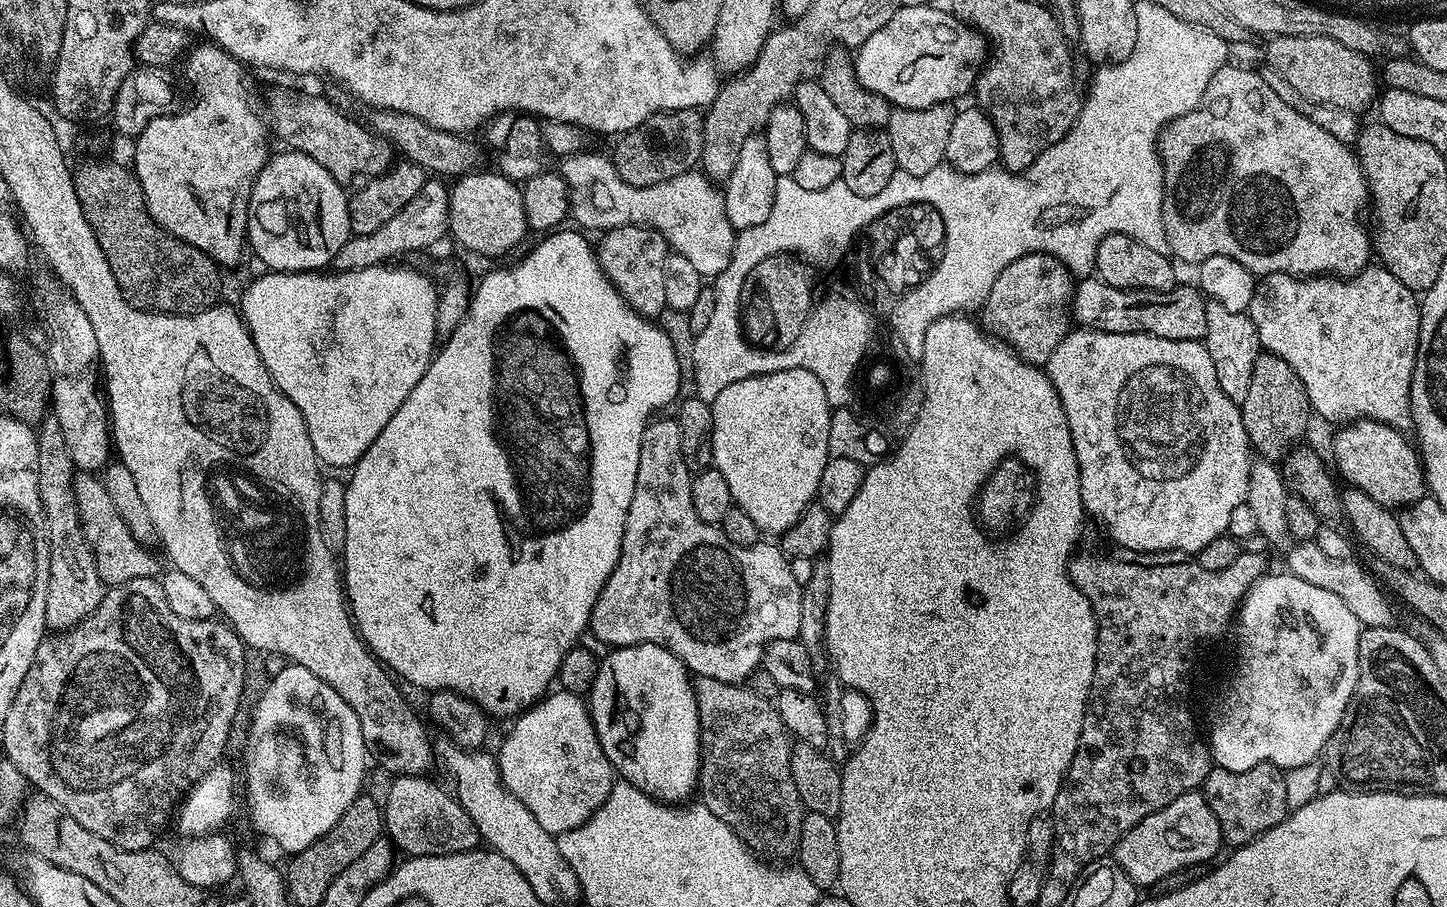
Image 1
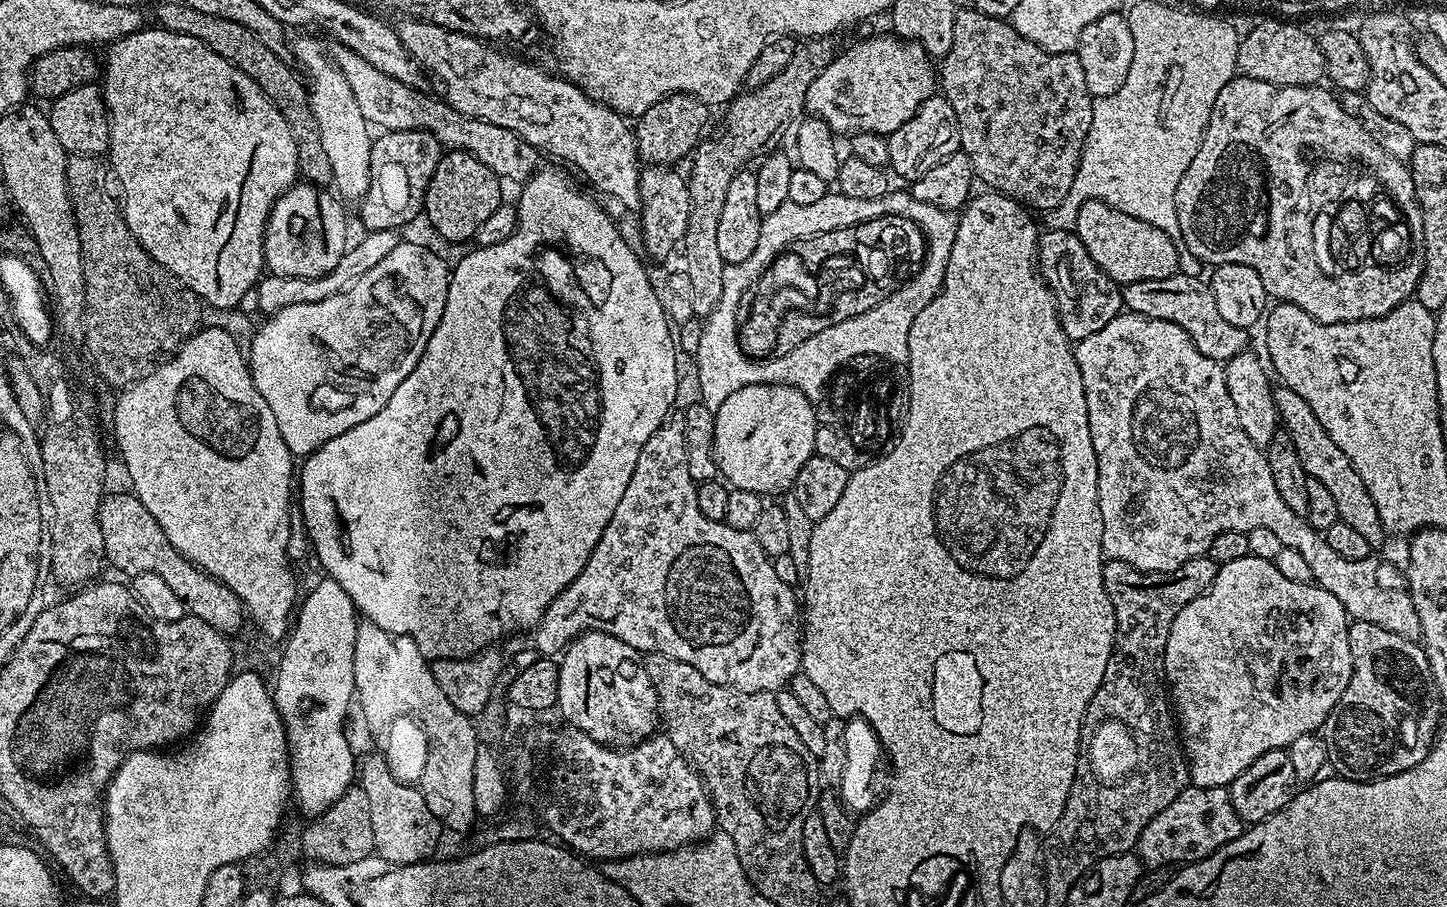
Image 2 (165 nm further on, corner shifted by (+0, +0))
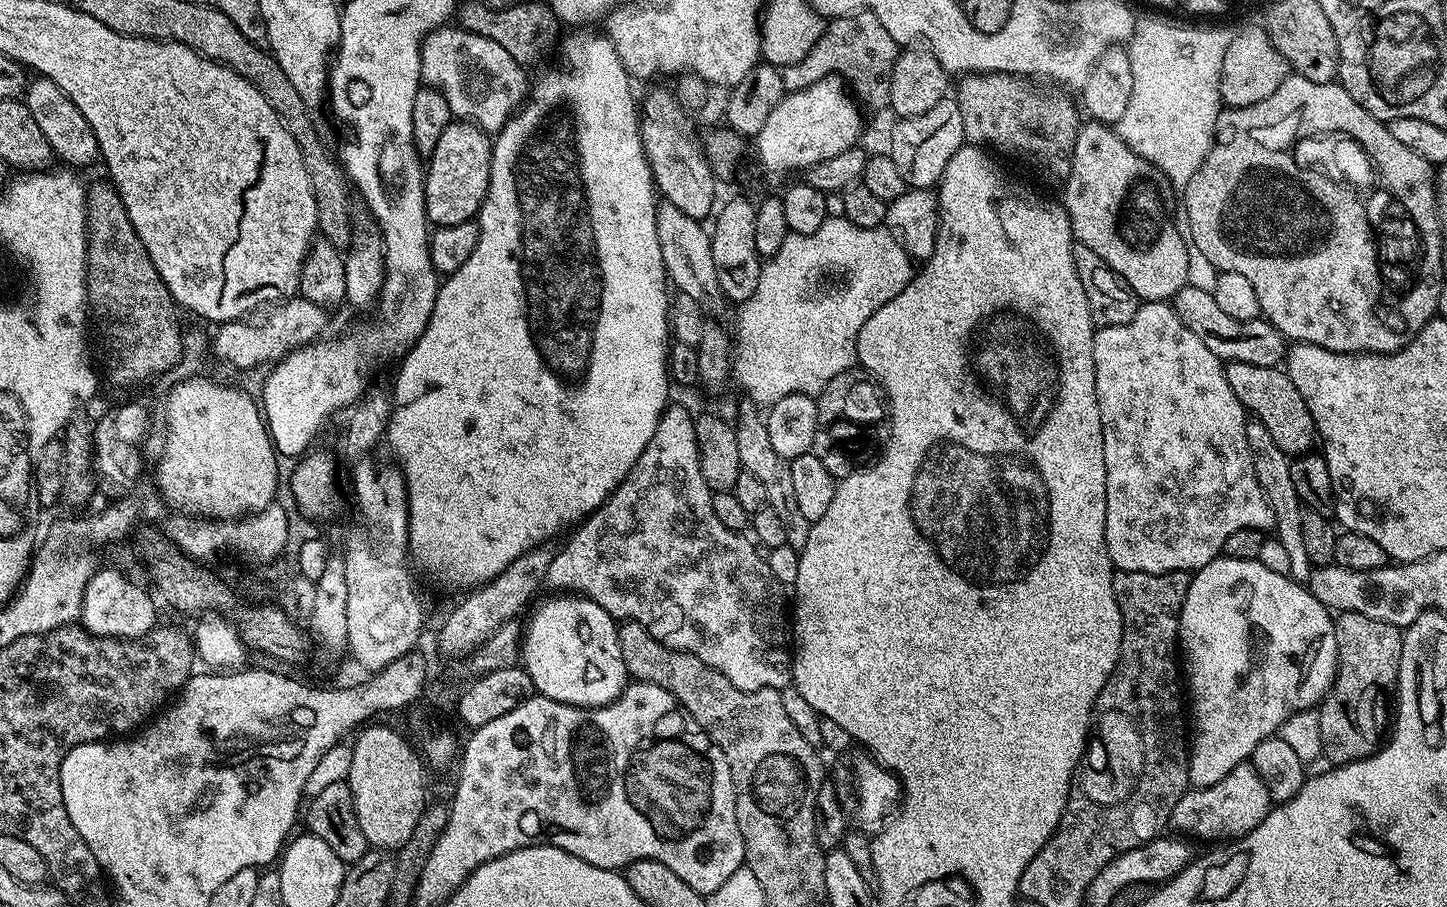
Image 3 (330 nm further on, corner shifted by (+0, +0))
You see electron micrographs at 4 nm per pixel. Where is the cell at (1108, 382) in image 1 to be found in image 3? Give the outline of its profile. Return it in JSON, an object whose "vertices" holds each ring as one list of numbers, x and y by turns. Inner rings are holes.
{"vertices":[[1144,302,1137,307,1134,318,1122,326,1096,328,1092,338,1094,350,1094,378,1098,394,1098,410,1102,418,1102,438,1106,458,1106,546,1112,559,1113,569,1122,572,1163,572,1195,573,1196,569,1206,566,1211,560,1223,553,1226,538,1234,530,1243,528,1271,529,1274,514,1264,496,1262,486,1254,474,1254,462,1250,458,1250,446,1246,442,1246,413,1238,402,1230,382,1226,382,1225,365,1210,354,1209,348,1198,339,1198,334,1184,325,1178,318,1175,307,1168,302]]}

